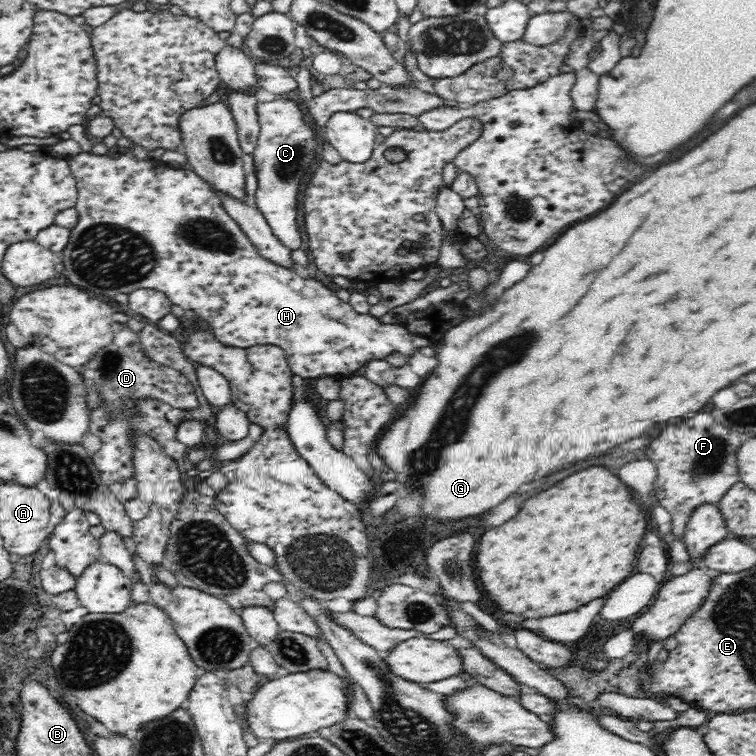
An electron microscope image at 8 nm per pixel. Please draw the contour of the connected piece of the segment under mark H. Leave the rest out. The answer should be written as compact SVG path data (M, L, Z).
M82 151L75 155L66 157L71 173L76 179L77 200L75 209L78 211L79 219L76 226L71 228L68 244L61 250L59 257L60 262L64 265L62 274L76 286L80 286L84 291L92 292L96 296L118 296L118 294L130 294L138 289L149 289L163 292L169 301L176 306L186 309L192 309L204 322L212 327L212 333L216 335L216 339L220 343L236 348L250 348L255 345L273 345L281 351L285 352L286 360L292 369L292 374L299 374L302 378L330 376L350 376L365 367L372 360L385 360L386 356L392 351L400 352L404 356L414 353L414 350L422 347L432 347L434 340L424 335L417 335L408 330L403 324L388 324L382 322L380 317L376 317L371 313L360 314L352 308L348 302L344 302L336 291L331 290L321 281L314 278L303 278L299 276L295 270L284 265L280 265L270 259L264 258L258 253L258 247L252 244L250 237L241 229L226 211L218 193L204 182L194 171L187 166L182 168L170 167L164 165L164 161L158 159L138 159L132 151L126 151L118 156L108 154L95 154L91 151Z

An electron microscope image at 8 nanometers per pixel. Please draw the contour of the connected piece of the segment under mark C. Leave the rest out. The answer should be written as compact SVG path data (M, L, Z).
M292 95L274 102L262 102L257 107L259 138L252 153L258 188L254 194L255 207L264 215L276 238L291 250L302 248L303 237L298 233L296 215L298 210L298 184L310 172L308 166L314 162L316 130L306 126L302 114L292 100Z

